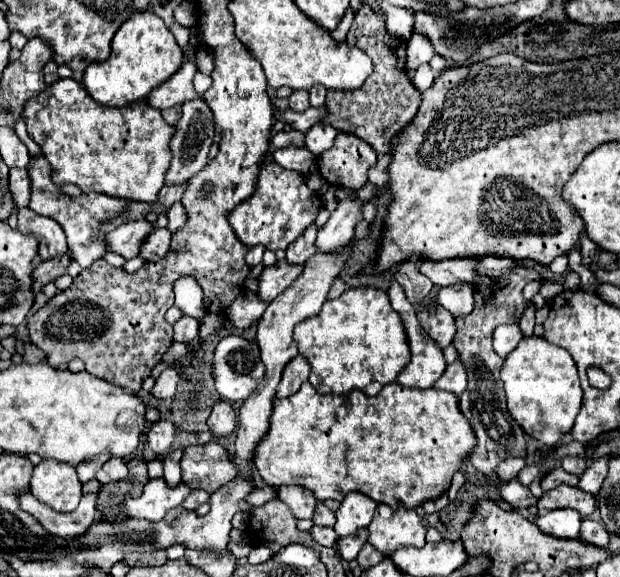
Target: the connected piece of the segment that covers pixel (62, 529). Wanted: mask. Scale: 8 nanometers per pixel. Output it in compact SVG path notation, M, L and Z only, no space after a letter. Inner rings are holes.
M22 492L18 496L20 508L28 514L32 514L48 532L58 534L62 538L80 536L80 532L86 532L90 524L96 520L96 500L98 492L84 494L80 500L80 506L74 512L56 512L50 506L36 500L30 492Z

